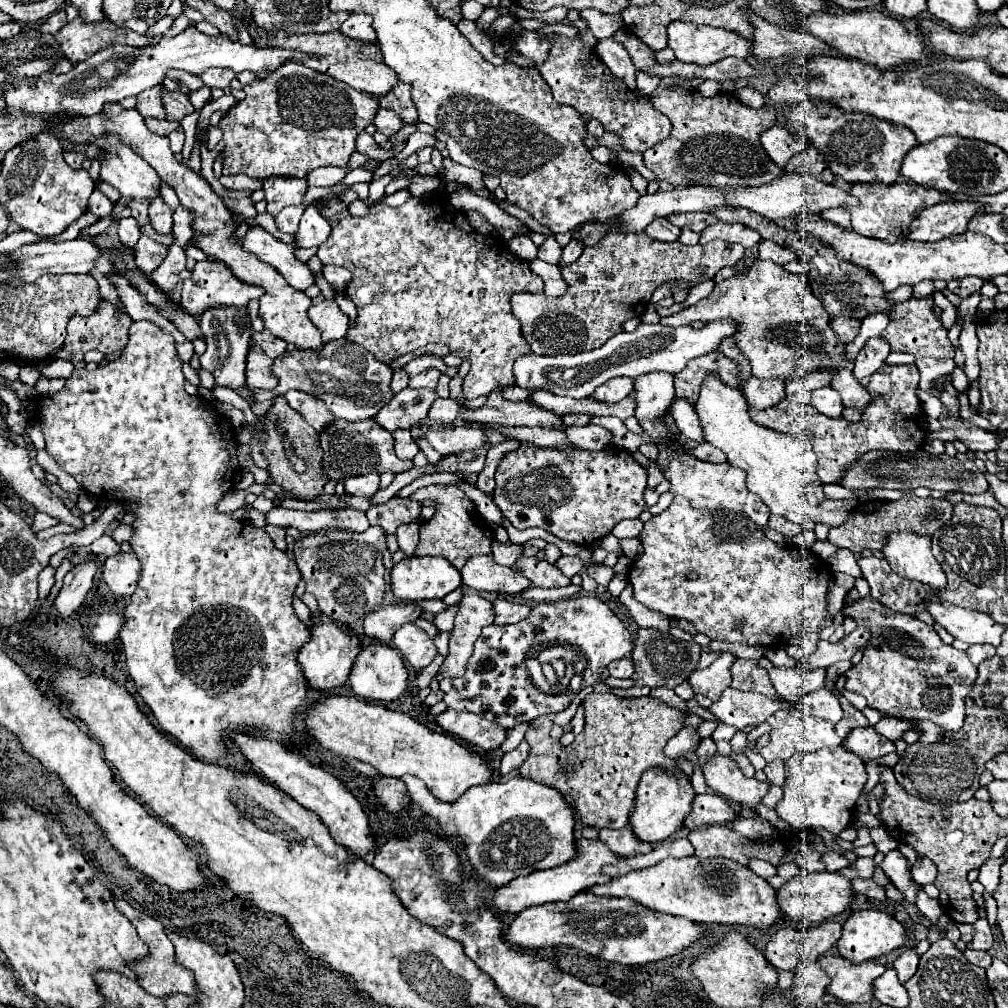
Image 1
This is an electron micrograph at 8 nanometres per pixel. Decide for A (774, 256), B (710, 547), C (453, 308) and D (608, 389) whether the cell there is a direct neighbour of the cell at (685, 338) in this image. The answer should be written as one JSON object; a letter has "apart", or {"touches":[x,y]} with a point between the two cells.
{"A":"apart","B":{"touches":[655,371]},"C":{"touches":[512,365]},"D":{"touches":[610,379]}}

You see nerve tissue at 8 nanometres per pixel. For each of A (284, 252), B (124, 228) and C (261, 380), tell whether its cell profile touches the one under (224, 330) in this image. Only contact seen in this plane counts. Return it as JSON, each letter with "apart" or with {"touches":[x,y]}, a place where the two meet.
{"A":"apart","B":"apart","C":{"touches":[245,365]}}

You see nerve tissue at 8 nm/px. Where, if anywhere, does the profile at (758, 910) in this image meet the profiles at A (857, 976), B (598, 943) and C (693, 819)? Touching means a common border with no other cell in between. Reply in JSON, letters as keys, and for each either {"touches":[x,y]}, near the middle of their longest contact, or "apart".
{"A":"apart","B":{"touches":[646,907]},"C":"apart"}

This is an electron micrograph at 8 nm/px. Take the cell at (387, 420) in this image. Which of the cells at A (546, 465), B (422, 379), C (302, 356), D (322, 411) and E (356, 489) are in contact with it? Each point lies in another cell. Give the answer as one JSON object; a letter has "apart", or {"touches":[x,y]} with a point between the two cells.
{"A":"apart","B":{"touches":[421,388]},"C":{"touches":[383,406]},"D":"apart","E":"apart"}

